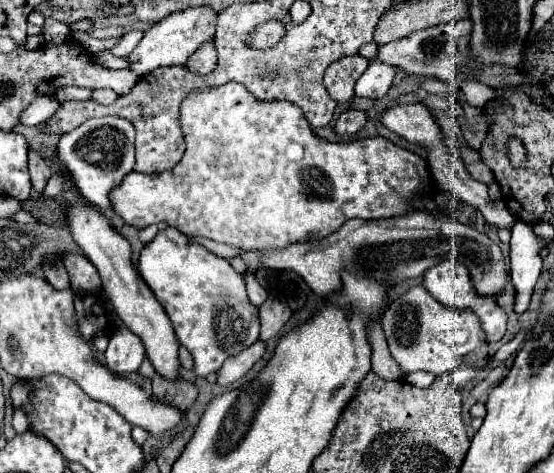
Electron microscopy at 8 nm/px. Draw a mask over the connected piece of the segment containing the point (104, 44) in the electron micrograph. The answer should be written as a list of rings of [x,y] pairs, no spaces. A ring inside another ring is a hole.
[[[75,32],[72,34],[74,39],[79,39],[86,50],[95,54],[100,51],[111,50],[117,43],[120,37],[113,37],[109,39],[99,39],[87,35],[85,32]]]

